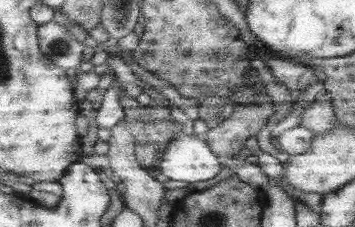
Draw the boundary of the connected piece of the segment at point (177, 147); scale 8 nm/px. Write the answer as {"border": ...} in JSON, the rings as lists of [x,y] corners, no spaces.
{"border":[[[187,132],[169,144],[160,169],[169,178],[169,185],[206,182],[222,172],[222,159],[204,137]]]}

